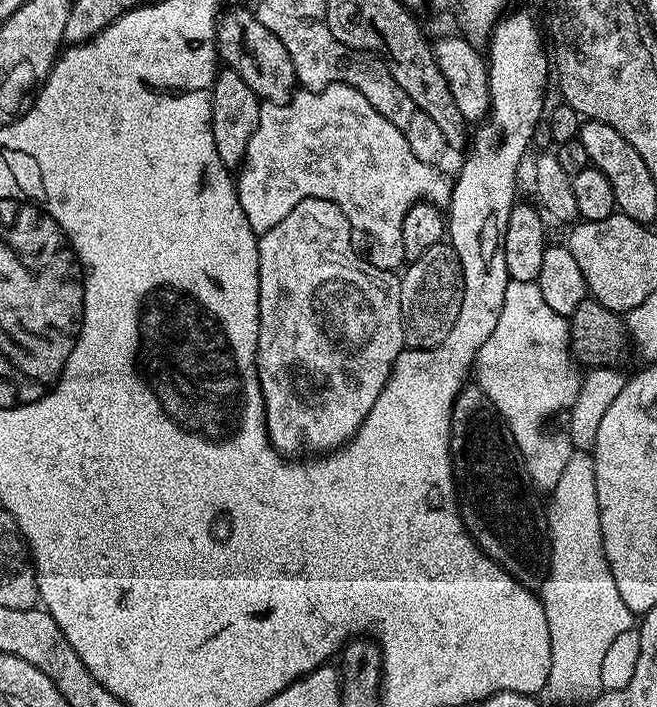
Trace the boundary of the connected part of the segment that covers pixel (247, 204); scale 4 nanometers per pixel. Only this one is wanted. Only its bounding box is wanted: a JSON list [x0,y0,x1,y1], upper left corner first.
[235,84,453,270]

